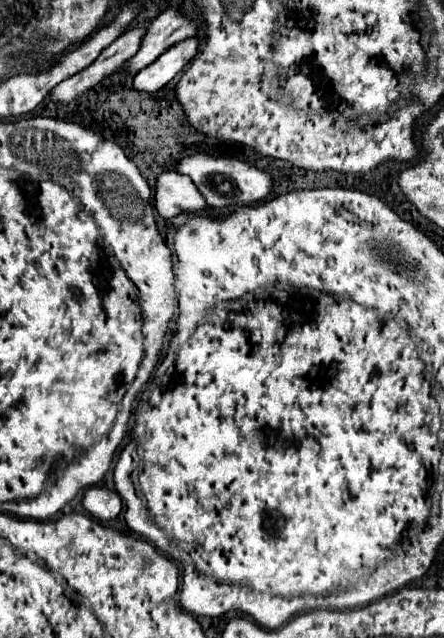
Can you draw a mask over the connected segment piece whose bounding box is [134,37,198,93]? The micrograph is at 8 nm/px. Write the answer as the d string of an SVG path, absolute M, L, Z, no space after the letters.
M190 37L190 39L184 39L176 45L172 45L156 61L152 61L150 65L146 65L144 69L140 69L136 73L134 87L138 91L146 91L146 93L154 93L154 91L162 89L170 79L174 79L174 75L178 71L182 71L186 67L186 63L196 53L198 53L198 39L196 37Z

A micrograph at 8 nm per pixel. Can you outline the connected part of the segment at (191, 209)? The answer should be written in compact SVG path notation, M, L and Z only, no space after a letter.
M166 171L158 177L154 207L164 219L172 219L182 213L200 213L208 209L204 197L192 185L190 177L184 177L176 171Z

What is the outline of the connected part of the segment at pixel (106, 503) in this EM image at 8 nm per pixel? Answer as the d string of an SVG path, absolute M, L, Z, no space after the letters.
M90 487L84 493L82 499L86 511L92 513L92 517L100 521L110 521L116 519L118 513L122 511L122 499L116 491L110 491L106 487Z

